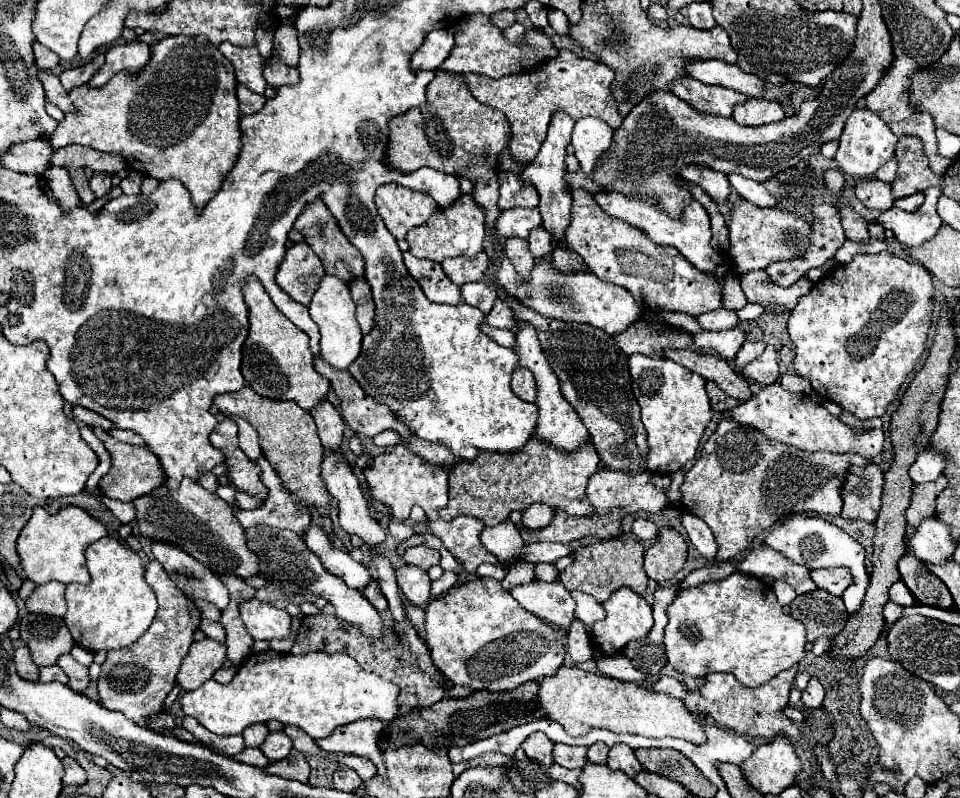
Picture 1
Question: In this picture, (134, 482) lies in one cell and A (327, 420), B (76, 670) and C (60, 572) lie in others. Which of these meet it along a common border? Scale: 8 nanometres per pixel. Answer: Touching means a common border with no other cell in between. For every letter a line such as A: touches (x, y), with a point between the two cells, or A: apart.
A: apart
B: apart
C: apart

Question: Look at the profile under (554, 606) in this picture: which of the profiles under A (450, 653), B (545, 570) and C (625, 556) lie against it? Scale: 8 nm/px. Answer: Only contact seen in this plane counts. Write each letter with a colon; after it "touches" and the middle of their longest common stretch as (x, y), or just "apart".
A: touches (533, 612)
B: touches (546, 581)
C: touches (564, 585)

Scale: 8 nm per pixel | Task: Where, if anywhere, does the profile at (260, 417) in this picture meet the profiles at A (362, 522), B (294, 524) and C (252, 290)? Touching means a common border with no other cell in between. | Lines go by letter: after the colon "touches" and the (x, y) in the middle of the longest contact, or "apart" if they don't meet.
A: touches (321, 477)
B: touches (281, 481)
C: touches (275, 398)

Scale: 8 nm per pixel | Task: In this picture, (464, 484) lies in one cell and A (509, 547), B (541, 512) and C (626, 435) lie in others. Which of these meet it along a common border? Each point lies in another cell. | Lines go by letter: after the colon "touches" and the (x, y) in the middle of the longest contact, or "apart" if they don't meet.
A: touches (498, 523)
B: touches (541, 502)
C: touches (596, 452)

